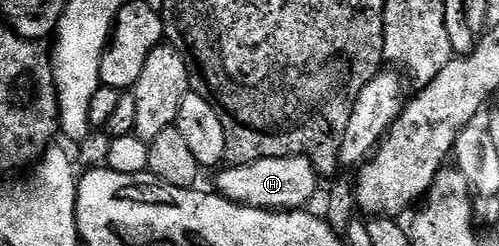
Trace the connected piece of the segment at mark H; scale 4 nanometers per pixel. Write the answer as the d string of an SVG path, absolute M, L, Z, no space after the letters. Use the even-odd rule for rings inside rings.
M263 158L248 166L229 165L227 169L219 171L215 189L239 206L259 210L302 210L316 194L318 175L309 158Z

